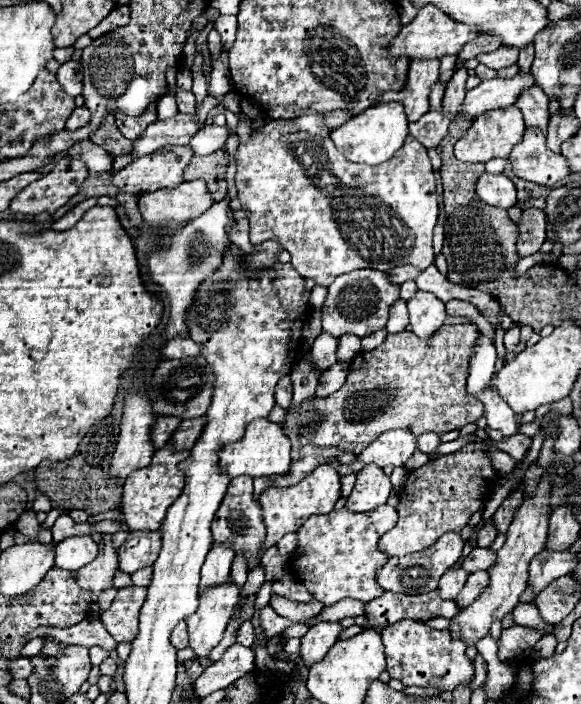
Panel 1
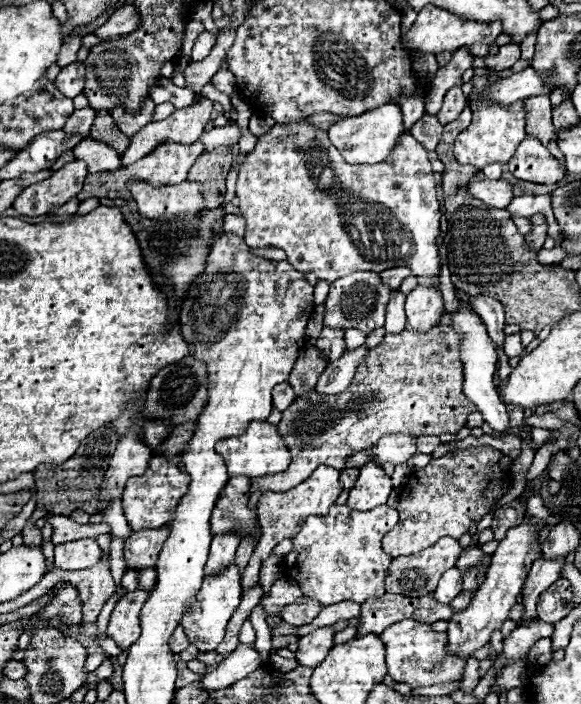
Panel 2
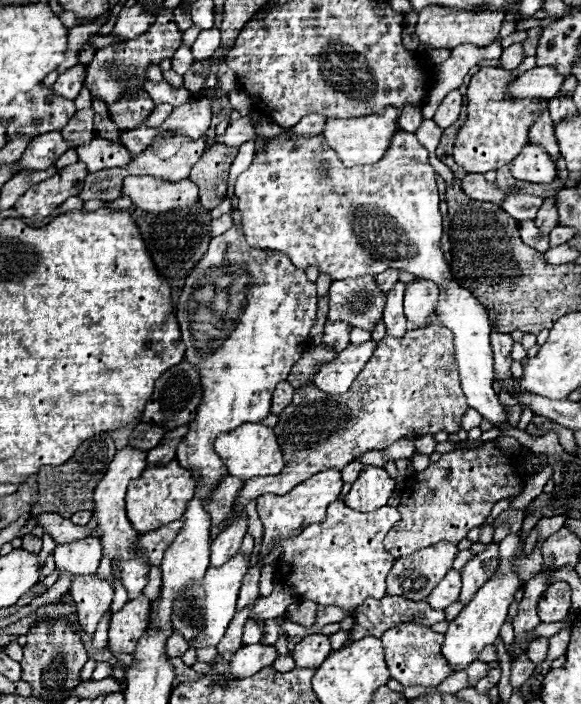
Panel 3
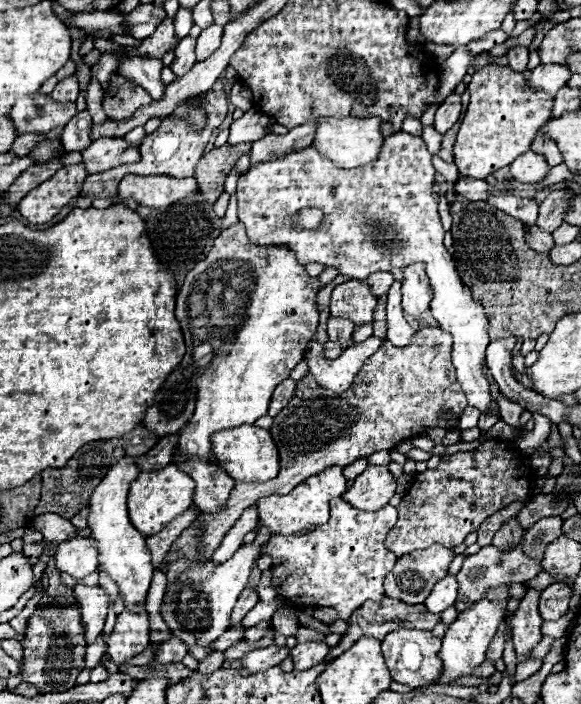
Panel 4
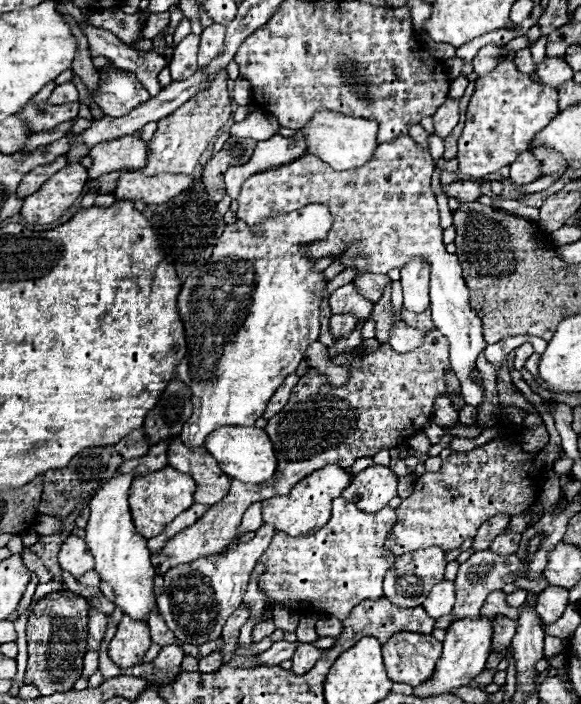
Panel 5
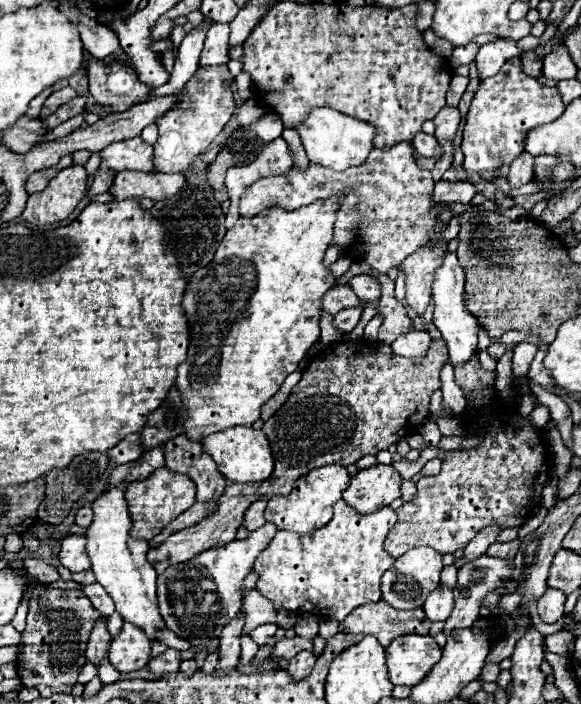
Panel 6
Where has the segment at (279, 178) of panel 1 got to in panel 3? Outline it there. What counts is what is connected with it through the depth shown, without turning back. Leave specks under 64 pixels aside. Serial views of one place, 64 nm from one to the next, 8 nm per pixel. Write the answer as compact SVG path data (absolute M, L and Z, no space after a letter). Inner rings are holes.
M286 128L280 136L272 138L272 142L268 142L264 146L264 150L260 154L254 156L250 168L246 172L242 172L236 180L236 186L234 186L234 194L238 198L238 212L240 212L240 218L242 218L242 228L244 228L244 236L248 240L250 246L254 248L266 248L266 250L280 250L280 252L286 252L292 260L294 266L298 268L308 268L308 266L318 266L322 274L330 274L334 280L344 280L344 278L358 278L358 276L376 276L384 270L406 270L406 272L412 272L414 276L422 276L422 278L428 278L432 280L438 290L440 290L440 298L438 298L438 304L436 304L436 316L440 318L442 326L452 330L454 332L454 348L456 348L456 364L458 364L458 372L460 372L460 382L462 382L462 388L464 388L464 394L468 398L468 406L470 408L476 408L486 420L490 420L494 426L498 426L500 422L506 422L506 414L504 414L504 408L498 404L498 396L492 388L494 384L494 372L492 372L492 350L490 350L490 322L488 322L488 314L484 310L484 306L478 302L478 298L474 298L470 294L470 290L464 290L452 276L452 270L450 266L446 264L446 258L444 258L444 252L440 246L440 240L443 235L443 219L439 210L440 198L439 192L436 190L436 172L434 168L430 166L428 162L428 150L418 142L416 134L406 134L406 132L396 132L390 140L390 146L386 150L386 154L382 156L382 160L378 160L376 164L366 164L366 166L354 166L354 168L346 168L340 164L338 156L334 156L334 152L330 148L326 148L324 144L324 136L314 136L314 138L290 138L290 130Z

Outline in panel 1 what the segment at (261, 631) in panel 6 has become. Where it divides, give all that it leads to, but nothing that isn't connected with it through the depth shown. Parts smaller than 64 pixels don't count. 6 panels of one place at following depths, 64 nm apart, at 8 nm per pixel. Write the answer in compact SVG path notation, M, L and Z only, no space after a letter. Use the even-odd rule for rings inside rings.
M250 620L242 622L242 626L238 630L238 636L236 636L236 642L242 644L242 646L252 646L252 642L254 642L254 628L252 628Z

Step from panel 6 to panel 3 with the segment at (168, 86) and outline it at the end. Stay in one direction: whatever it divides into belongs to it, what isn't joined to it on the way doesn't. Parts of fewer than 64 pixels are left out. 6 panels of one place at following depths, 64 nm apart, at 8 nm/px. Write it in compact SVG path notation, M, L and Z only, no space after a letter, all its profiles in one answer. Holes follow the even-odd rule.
M182 44L182 46L174 52L174 56L172 56L172 68L176 68L176 72L184 76L186 70L188 70L192 64L194 64L194 56L192 56L190 46L188 46L188 44Z

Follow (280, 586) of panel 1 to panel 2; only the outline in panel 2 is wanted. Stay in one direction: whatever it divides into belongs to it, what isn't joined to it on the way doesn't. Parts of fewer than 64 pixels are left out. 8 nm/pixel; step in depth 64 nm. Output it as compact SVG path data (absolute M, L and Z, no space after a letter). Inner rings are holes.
M280 578L270 592L266 594L266 598L262 600L262 608L268 616L280 616L282 608L292 604L292 602L300 602L302 598L302 590L298 590L298 586L286 578Z

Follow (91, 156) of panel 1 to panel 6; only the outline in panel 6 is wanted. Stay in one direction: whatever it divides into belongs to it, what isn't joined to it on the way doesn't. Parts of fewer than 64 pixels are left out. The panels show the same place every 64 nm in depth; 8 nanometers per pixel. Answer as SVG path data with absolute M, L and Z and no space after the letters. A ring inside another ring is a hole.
M140 136L122 140L106 146L102 152L100 170L140 170L140 172L156 172L154 170L154 146L146 144Z

